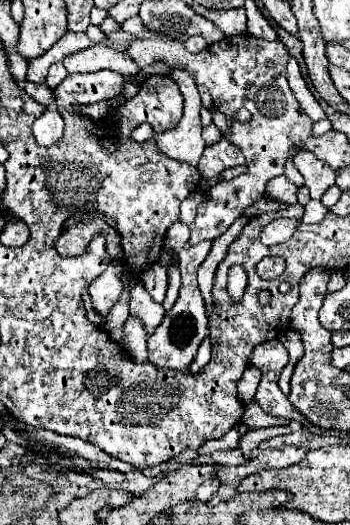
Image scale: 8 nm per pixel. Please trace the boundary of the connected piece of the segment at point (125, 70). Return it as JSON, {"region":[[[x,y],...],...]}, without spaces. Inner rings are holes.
{"region":[[[88,47],[76,51],[64,59],[64,67],[68,69],[68,73],[92,73],[100,69],[112,69],[122,73],[124,77],[134,77],[140,71],[140,67],[132,65],[126,55],[104,47]]]}

